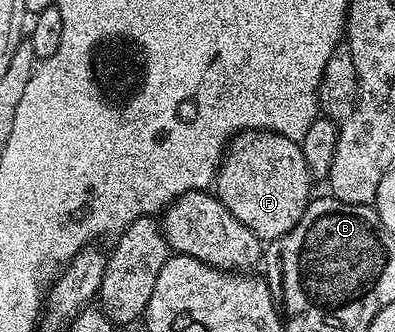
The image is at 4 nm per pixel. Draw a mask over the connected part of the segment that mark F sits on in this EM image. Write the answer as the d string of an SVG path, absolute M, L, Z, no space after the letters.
M238 132L217 169L217 199L262 242L286 236L303 218L315 183L298 141L278 132Z

